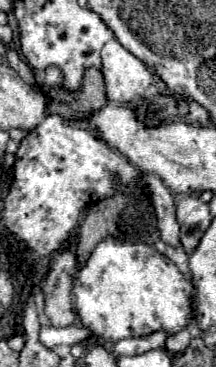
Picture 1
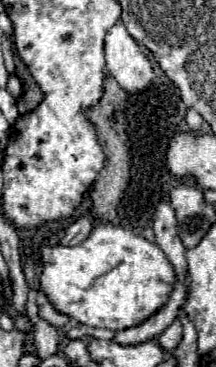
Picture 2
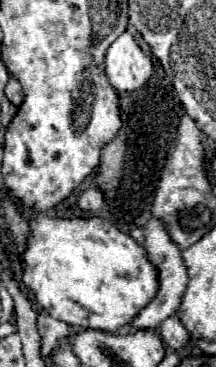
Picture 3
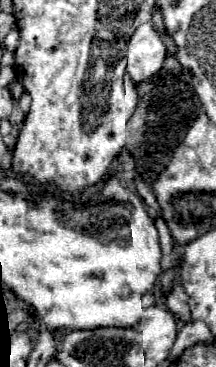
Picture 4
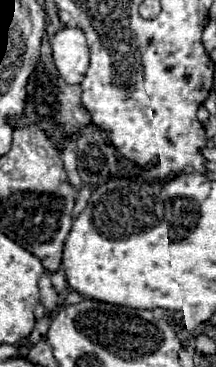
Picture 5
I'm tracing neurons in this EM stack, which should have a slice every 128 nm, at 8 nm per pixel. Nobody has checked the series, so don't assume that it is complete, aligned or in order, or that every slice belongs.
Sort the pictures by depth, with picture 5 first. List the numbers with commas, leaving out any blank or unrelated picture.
5, 4, 3, 2, 1

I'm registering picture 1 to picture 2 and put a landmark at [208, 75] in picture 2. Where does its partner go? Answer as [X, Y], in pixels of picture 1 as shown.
[209, 79]

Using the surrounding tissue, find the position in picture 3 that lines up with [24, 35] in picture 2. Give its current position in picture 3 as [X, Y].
[17, 39]

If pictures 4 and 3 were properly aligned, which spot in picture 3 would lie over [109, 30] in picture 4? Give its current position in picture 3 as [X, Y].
[96, 20]

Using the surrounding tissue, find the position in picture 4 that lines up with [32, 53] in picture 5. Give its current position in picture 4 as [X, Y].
[185, 48]

